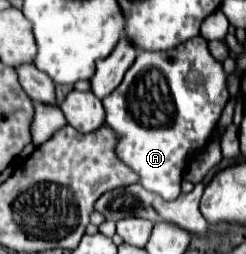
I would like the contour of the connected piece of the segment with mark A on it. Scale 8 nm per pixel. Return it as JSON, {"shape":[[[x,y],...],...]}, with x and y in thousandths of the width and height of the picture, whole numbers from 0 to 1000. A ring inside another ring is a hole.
{"shape":[[[801,142],[679,205],[565,205],[541,260],[508,283],[500,323],[419,394],[419,425],[427,488],[443,488],[443,504],[476,528],[476,622],[492,622],[492,638],[508,638],[508,654],[565,693],[565,724],[589,748],[699,791],[728,780],[744,677],[858,543],[858,520],[923,402],[923,291],[907,283],[898,244],[850,213],[841,157]]]}

